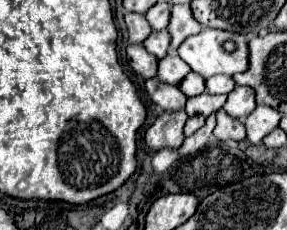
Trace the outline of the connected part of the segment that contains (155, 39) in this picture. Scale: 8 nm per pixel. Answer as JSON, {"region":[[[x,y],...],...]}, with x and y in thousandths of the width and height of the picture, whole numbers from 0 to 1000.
{"region":[[[564,130],[564,139],[530,139],[509,183],[502,183],[509,217],[530,226],[544,252],[571,252],[585,235],[585,209],[592,209],[592,148],[585,130]]]}

